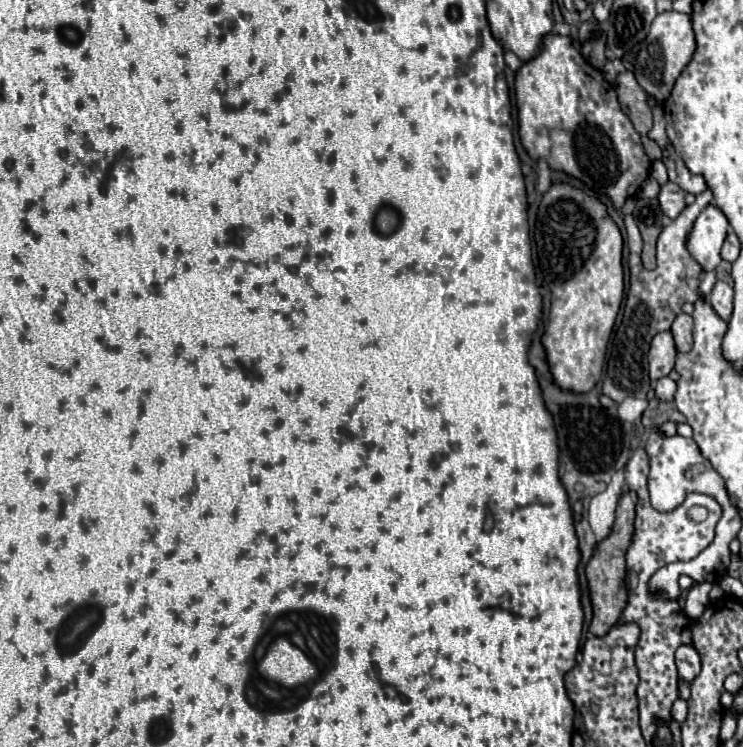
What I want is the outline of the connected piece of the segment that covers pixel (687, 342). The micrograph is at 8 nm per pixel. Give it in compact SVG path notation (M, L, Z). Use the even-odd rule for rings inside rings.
M678 314L678 318L674 320L670 332L674 336L678 352L690 352L690 348L692 348L692 326L694 326L694 320L688 314Z

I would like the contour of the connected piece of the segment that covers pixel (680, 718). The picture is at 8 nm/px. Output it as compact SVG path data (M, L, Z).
M678 698L678 700L674 702L674 706L672 706L672 718L674 718L676 722L684 722L686 714L688 714L688 704L686 704L686 700Z

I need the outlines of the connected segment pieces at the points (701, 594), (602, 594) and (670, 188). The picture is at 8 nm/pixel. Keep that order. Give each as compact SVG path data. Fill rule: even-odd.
M702 582L702 584L694 584L690 590L688 590L688 596L686 596L686 604L684 604L684 610L688 614L688 618L696 620L702 616L706 604L708 604L708 592L710 592L712 584L710 582Z
M632 490L620 496L618 508L616 508L616 522L610 534L596 544L596 552L586 566L586 578L588 578L588 588L590 588L590 600L592 600L590 632L594 636L604 636L618 622L628 602L628 592L626 592L626 582L624 582L626 580L624 556L634 534L634 504L636 504L636 494Z
M666 182L658 194L658 200L660 200L660 208L662 212L668 216L668 218L676 218L682 208L686 206L684 202L684 190L674 184L674 182Z

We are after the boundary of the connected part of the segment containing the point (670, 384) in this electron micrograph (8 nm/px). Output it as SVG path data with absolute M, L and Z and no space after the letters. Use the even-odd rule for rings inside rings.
M660 378L658 384L656 384L656 398L662 400L662 402L668 402L674 398L674 392L676 392L676 382L672 378Z

